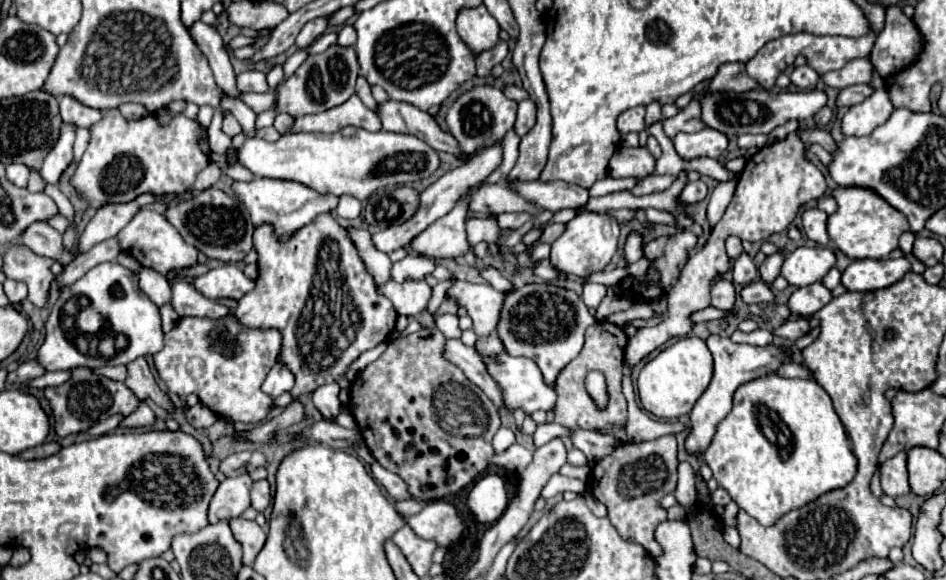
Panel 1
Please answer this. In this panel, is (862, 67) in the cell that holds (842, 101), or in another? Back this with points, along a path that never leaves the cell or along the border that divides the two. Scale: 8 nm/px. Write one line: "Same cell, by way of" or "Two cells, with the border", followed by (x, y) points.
Two cells, with the border (840, 90), (860, 83), (870, 84)

